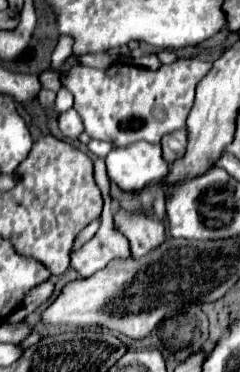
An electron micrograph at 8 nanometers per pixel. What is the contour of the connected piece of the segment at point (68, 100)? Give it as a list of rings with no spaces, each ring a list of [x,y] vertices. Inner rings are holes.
[[[61,88],[56,95],[55,110],[61,114],[72,108],[74,99],[72,94],[65,88]]]

